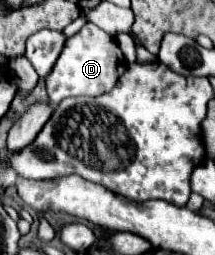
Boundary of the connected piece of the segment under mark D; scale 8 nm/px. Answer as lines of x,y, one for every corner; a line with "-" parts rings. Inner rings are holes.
84,24
72,38
66,40
60,58
54,64
54,70
46,78
48,100
56,108
64,98
70,96
102,96
114,88
118,78
126,70
126,60
114,40
94,24

